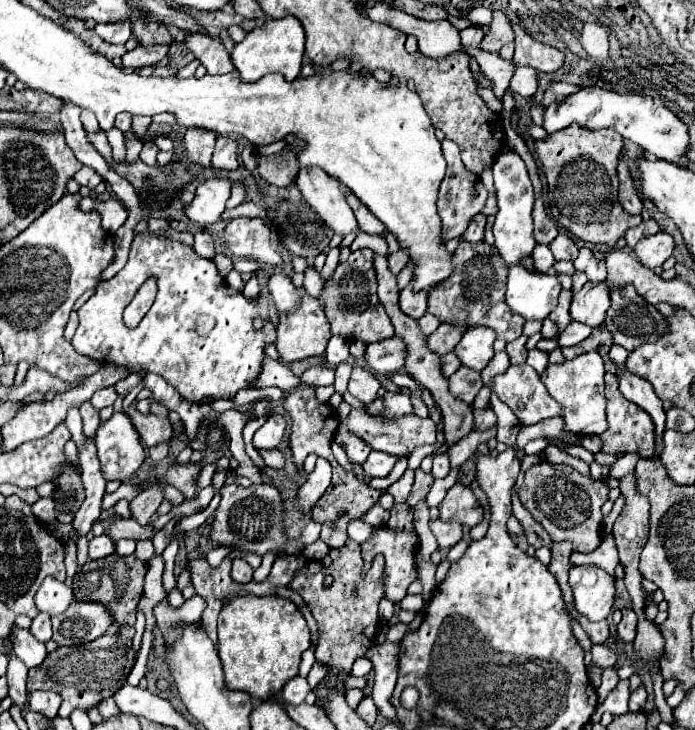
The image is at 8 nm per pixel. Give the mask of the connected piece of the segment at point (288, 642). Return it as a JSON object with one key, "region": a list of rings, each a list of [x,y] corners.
{"region":[[[243,594],[229,600],[219,614],[217,634],[225,686],[243,690],[257,700],[269,700],[279,694],[285,682],[297,676],[301,656],[311,646],[309,626],[301,610],[295,602],[279,596]]]}

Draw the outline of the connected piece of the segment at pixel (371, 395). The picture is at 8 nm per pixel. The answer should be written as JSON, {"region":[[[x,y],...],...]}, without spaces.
{"region":[[[353,366],[351,378],[349,378],[349,394],[355,396],[363,404],[371,404],[377,396],[377,390],[381,388],[379,380],[365,368]]]}

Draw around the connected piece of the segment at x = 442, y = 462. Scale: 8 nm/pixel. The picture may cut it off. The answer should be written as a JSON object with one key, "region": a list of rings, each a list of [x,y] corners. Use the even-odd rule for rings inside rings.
{"region":[[[438,454],[433,458],[433,478],[445,478],[449,474],[449,454]]]}

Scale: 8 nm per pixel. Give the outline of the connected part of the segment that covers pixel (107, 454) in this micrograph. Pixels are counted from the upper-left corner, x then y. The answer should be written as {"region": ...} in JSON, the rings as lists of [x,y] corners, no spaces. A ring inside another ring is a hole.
{"region":[[[113,412],[107,422],[101,422],[95,434],[97,456],[105,480],[127,480],[145,460],[145,452],[131,420],[123,412]]]}

